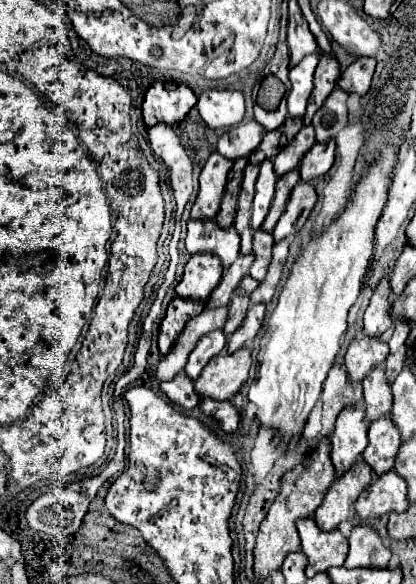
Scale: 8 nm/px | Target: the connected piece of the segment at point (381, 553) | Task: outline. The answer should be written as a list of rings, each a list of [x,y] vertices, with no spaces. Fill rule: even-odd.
[[[354,526],[350,538],[350,552],[346,558],[346,568],[388,568],[390,550],[384,546],[382,538],[370,526]]]

